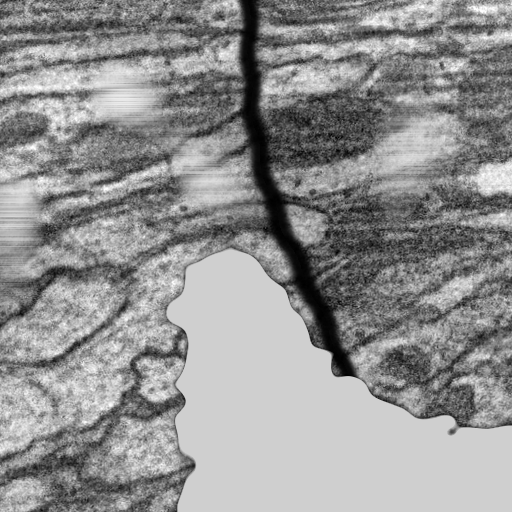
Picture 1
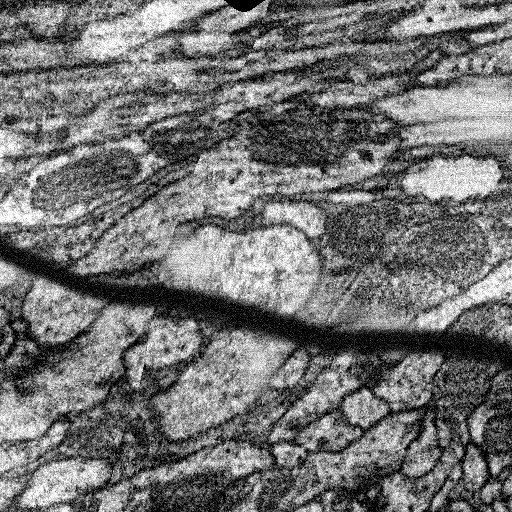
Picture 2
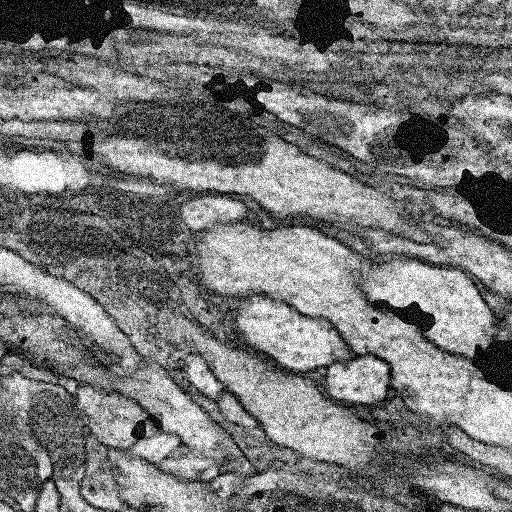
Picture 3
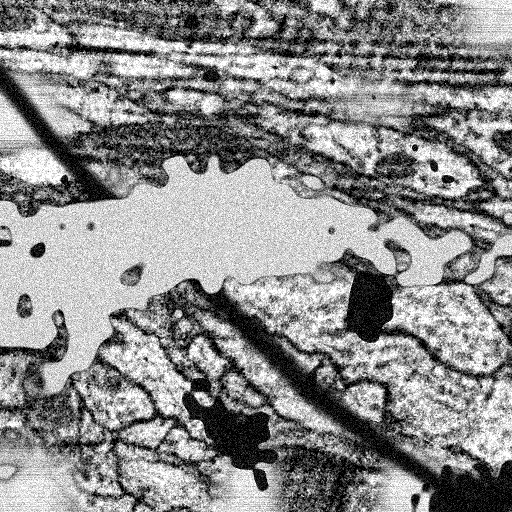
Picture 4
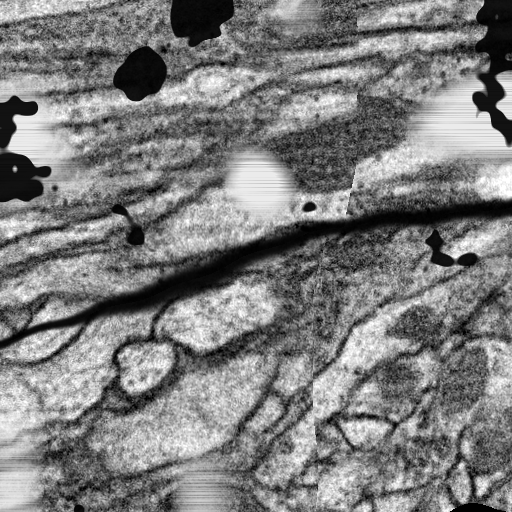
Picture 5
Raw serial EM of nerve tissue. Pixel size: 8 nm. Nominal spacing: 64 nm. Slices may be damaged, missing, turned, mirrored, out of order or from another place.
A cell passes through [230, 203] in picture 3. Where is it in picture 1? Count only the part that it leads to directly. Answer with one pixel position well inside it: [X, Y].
[303, 226]

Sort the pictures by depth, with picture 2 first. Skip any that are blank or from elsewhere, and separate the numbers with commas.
2, 3, 4, 5, 1

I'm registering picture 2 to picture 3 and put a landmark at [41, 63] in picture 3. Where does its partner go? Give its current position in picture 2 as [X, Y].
[472, 59]

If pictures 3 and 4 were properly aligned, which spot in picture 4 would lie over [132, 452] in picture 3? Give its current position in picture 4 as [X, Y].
[128, 435]

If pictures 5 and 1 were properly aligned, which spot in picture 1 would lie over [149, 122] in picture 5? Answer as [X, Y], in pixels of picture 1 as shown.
[163, 90]

